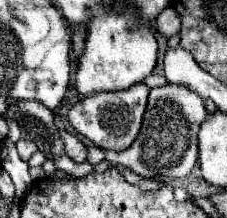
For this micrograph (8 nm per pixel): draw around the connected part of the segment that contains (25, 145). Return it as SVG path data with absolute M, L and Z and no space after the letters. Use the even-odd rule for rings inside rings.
M26 139L18 141L18 143L16 143L16 147L18 147L18 153L20 153L20 157L22 157L24 161L28 161L28 159L32 157L32 153L36 153L36 151L38 151L38 147L34 145L34 141L26 141Z

